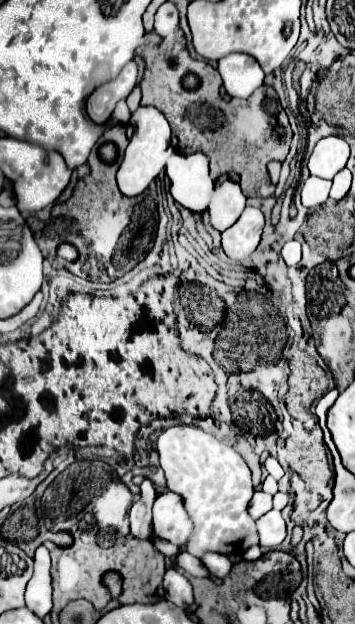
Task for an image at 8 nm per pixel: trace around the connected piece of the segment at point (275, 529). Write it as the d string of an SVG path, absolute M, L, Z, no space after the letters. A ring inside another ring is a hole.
M273 508L263 518L259 518L257 530L259 530L261 546L269 546L269 548L279 546L287 536L287 526L285 526L285 520L281 516L281 510Z

